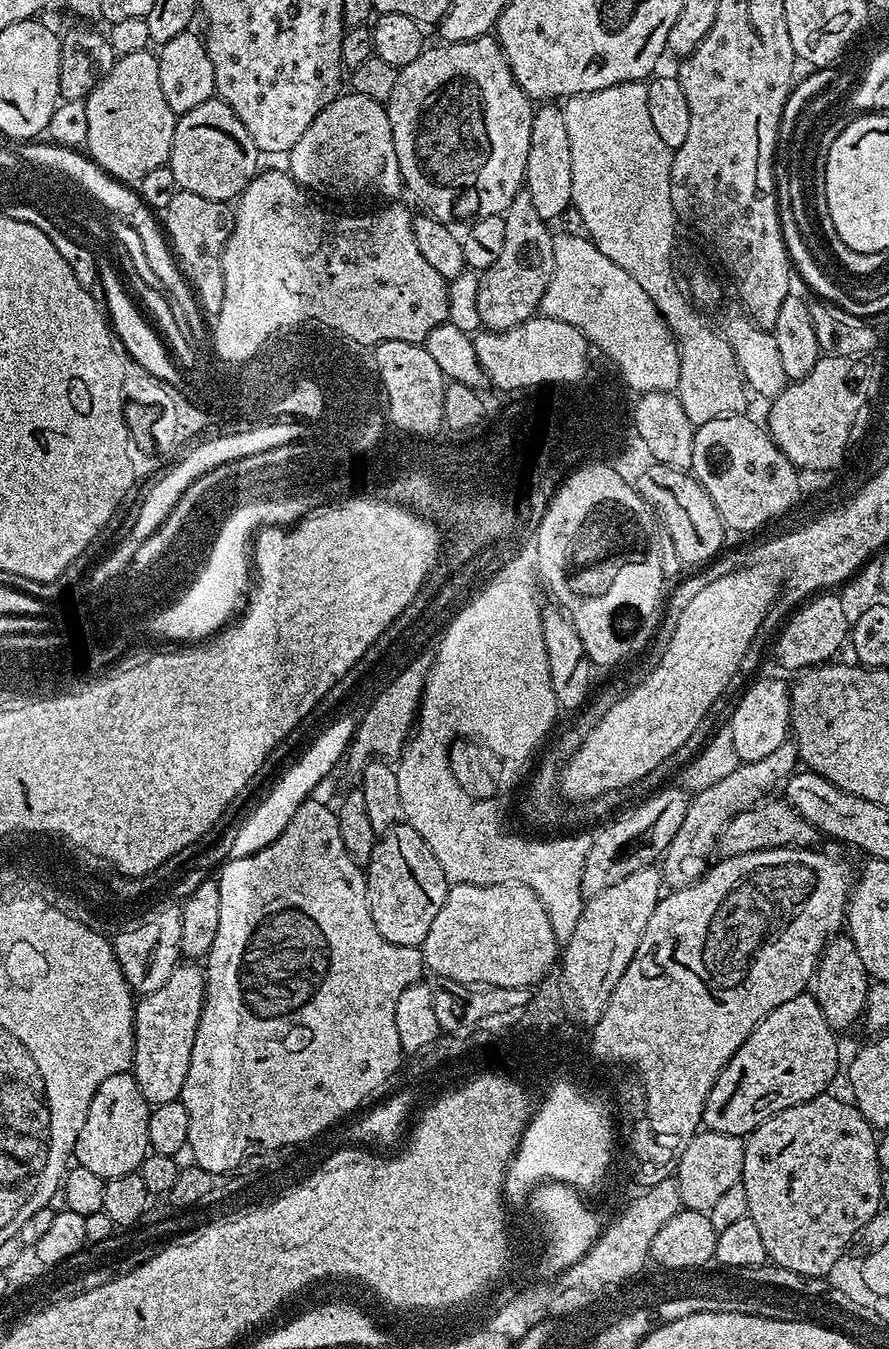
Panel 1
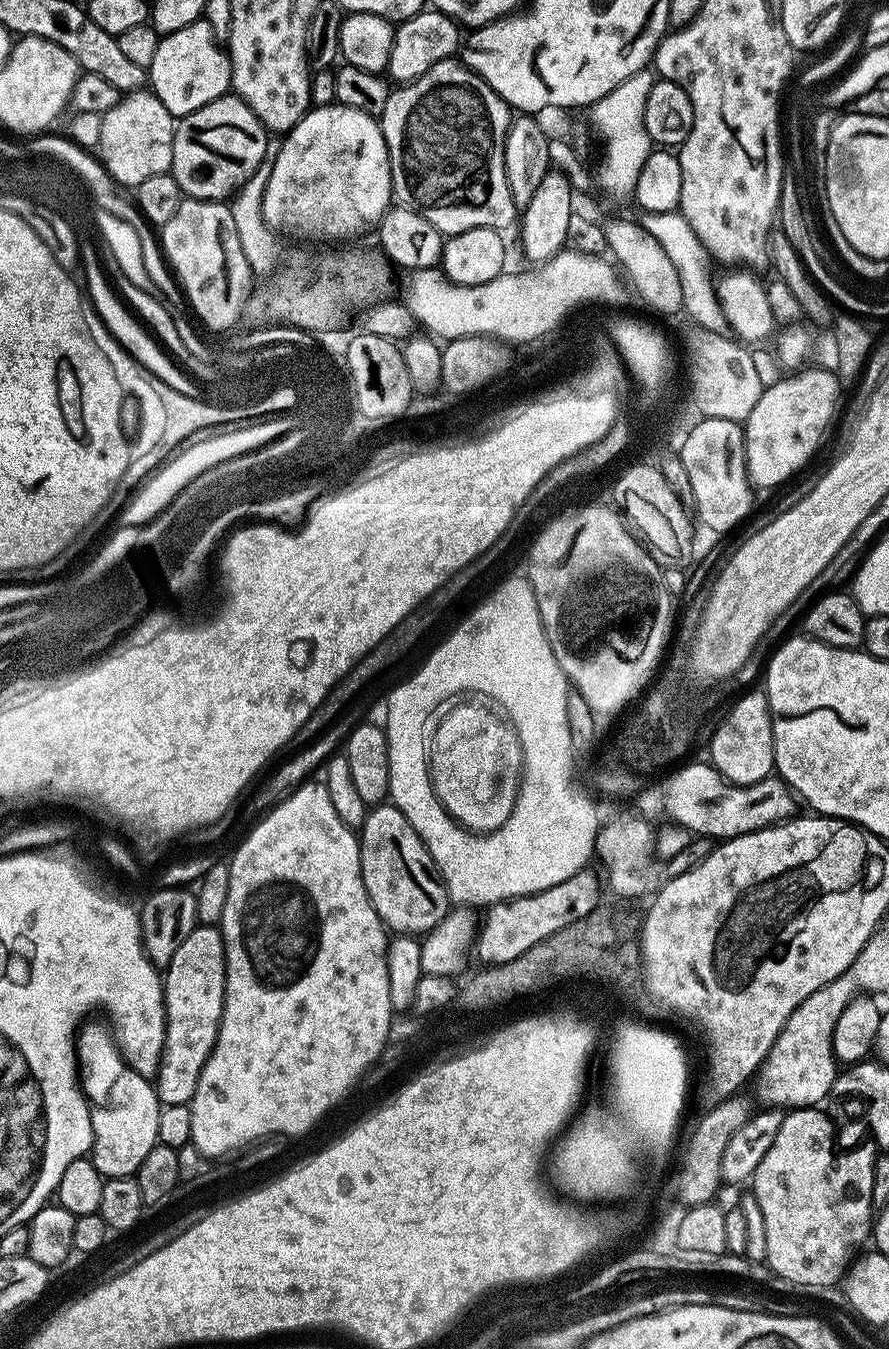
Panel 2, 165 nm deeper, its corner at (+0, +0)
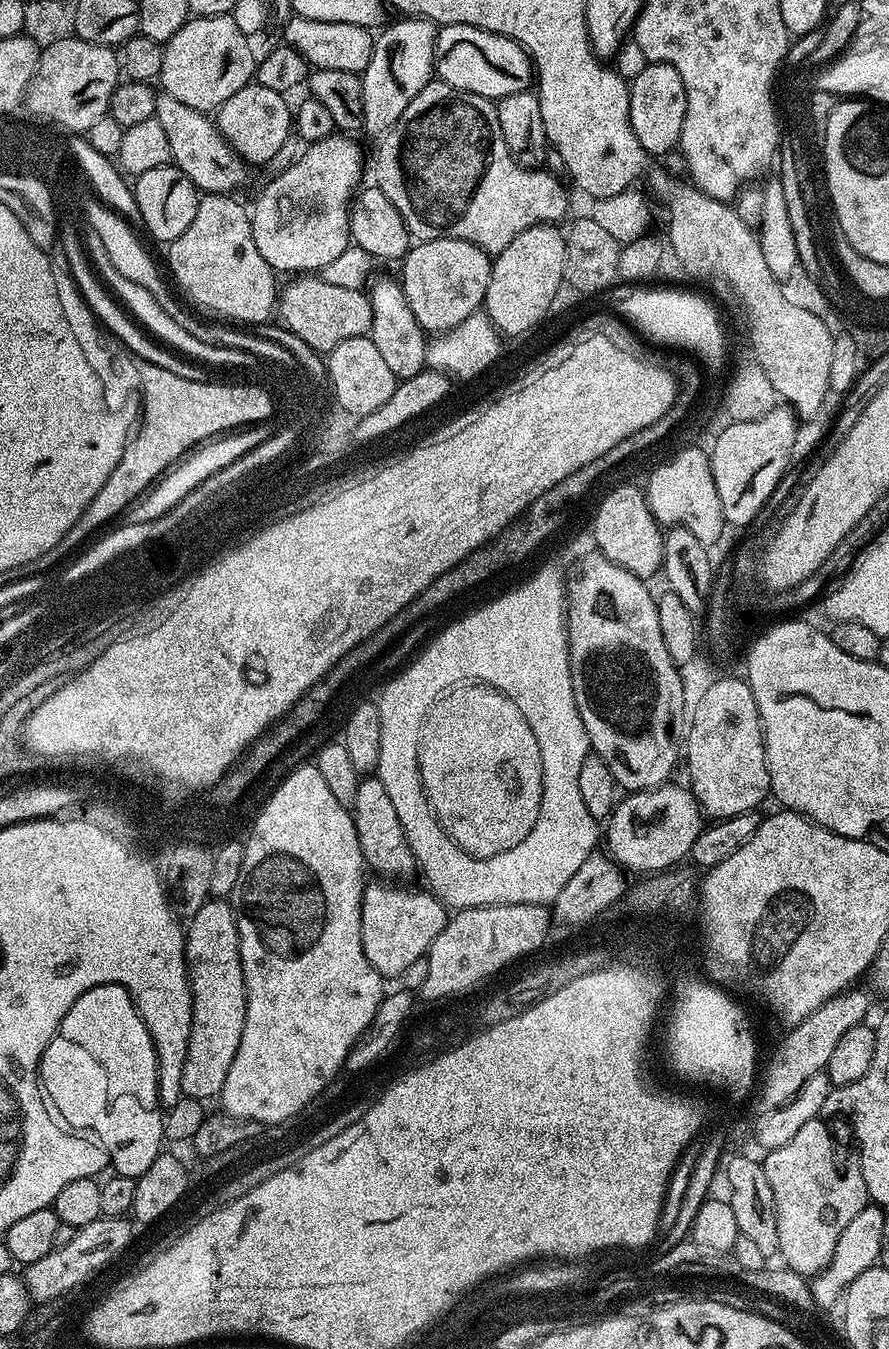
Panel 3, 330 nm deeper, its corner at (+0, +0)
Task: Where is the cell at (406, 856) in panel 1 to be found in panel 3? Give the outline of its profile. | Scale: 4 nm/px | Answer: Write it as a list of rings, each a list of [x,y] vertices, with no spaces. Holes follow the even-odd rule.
[[[372,774],[361,779],[358,795],[354,797],[350,811],[364,863],[371,871],[373,868],[374,871],[381,872],[384,875],[381,877],[392,882],[403,881],[403,876],[417,875],[416,859],[404,837],[402,822],[398,822],[394,802],[390,802],[390,794],[386,794],[386,786],[382,786],[379,776]]]

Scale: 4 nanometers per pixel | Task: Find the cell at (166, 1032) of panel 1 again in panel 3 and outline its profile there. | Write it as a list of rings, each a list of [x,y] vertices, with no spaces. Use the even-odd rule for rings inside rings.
[[[210,898],[187,921],[184,934],[184,961],[188,963],[188,984],[192,987],[192,1025],[190,1026],[190,1046],[186,1050],[186,1066],[182,1066],[182,1090],[185,1096],[201,1102],[219,1097],[222,1086],[226,1082],[226,1074],[230,1074],[230,1062],[234,1062],[234,1054],[238,1054],[238,1042],[242,1042],[242,1026],[246,1022],[246,990],[244,989],[244,975],[242,974],[242,958],[240,957],[240,943],[238,942],[238,926],[236,915],[231,903],[224,898]]]

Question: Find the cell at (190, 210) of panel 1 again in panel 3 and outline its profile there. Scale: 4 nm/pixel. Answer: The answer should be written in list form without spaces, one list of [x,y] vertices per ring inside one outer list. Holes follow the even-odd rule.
[[[204,194],[200,196],[198,202],[198,210],[194,214],[194,222],[190,222],[190,226],[186,226],[186,234],[182,234],[176,240],[171,241],[167,245],[168,248],[168,268],[172,271],[172,276],[178,283],[184,287],[184,292],[192,300],[197,300],[204,308],[209,308],[212,312],[217,312],[220,316],[229,316],[232,320],[245,320],[248,324],[260,324],[268,315],[273,315],[274,305],[278,300],[278,283],[274,277],[274,271],[266,260],[262,258],[262,254],[258,252],[258,247],[254,242],[254,234],[252,233],[252,217],[249,209],[243,208],[242,205],[236,201],[237,197],[232,194]]]

